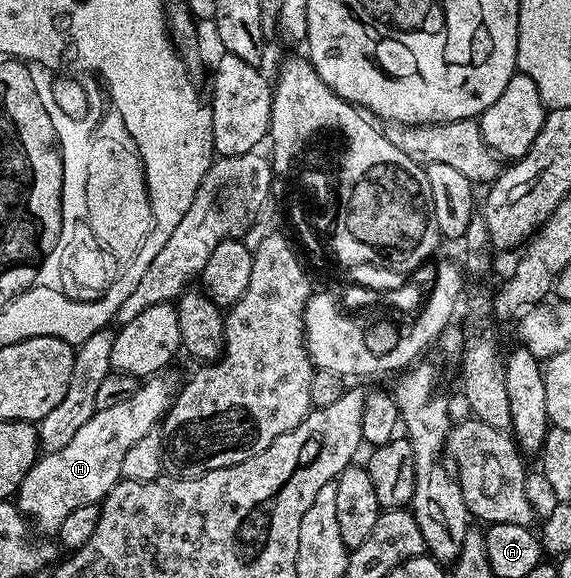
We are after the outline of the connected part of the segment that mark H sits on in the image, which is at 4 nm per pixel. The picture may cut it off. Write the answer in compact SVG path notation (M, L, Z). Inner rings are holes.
M152 375L140 384L139 389L125 403L117 407L98 410L89 423L61 447L61 451L43 453L35 466L19 484L17 504L24 517L33 519L36 530L43 535L58 534L62 521L76 507L99 505L108 491L123 477L125 451L145 434L152 432L171 407L177 392L177 381L168 375Z

